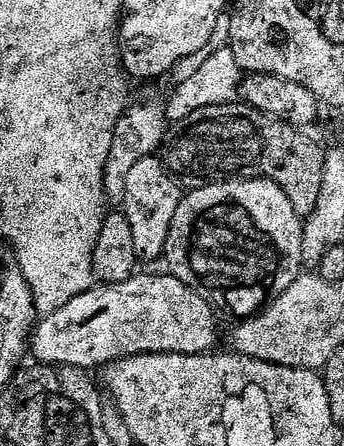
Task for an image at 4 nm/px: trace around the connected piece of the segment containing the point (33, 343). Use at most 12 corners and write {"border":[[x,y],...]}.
{"border":[[178,277],[87,287],[43,316],[30,355],[89,369],[199,355],[216,315]]}

